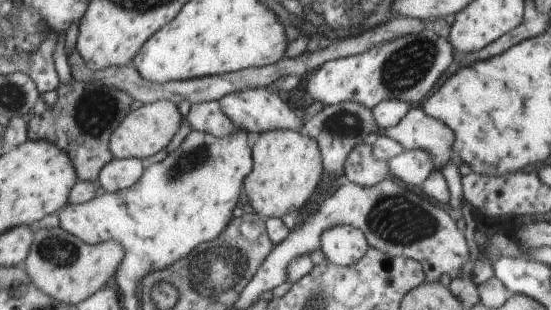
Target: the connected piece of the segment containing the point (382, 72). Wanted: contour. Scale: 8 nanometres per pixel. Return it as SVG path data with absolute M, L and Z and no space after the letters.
M431 27L424 28L420 33L408 34L380 46L370 48L361 54L330 60L321 65L308 81L306 93L324 106L336 105L352 100L372 109L385 100L399 99L411 103L420 103L438 83L442 73L452 65L454 46L448 38L437 35Z

